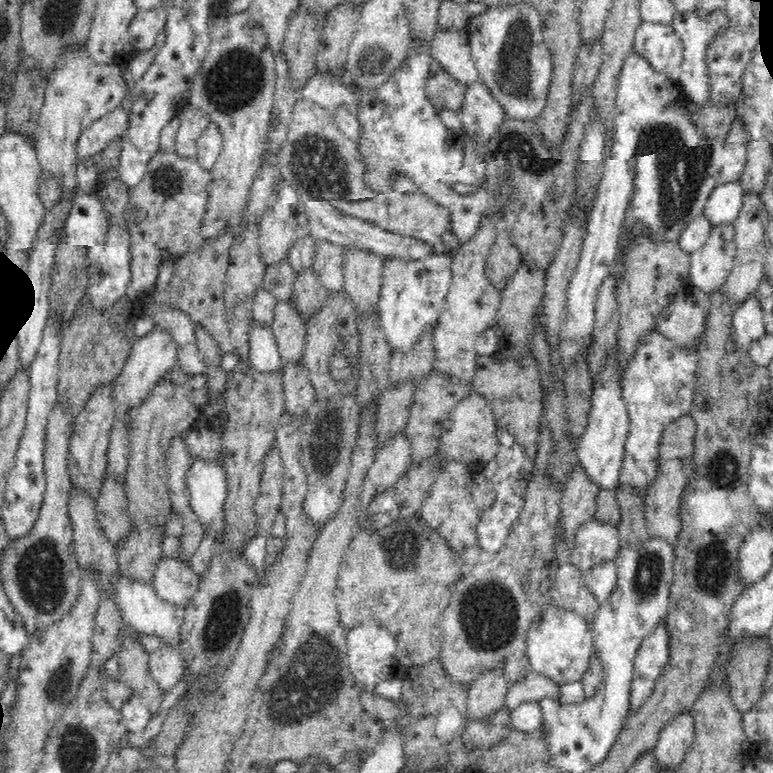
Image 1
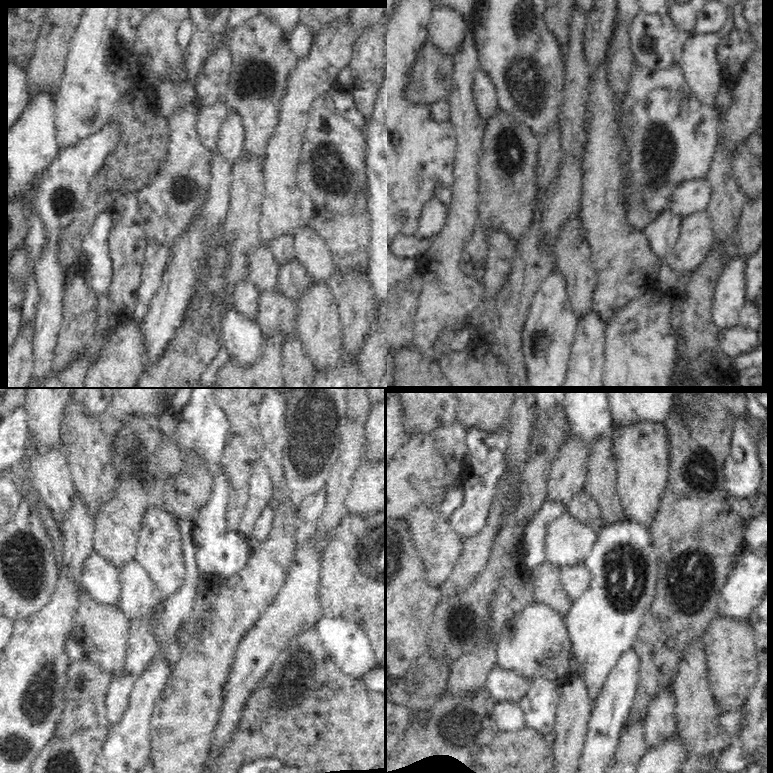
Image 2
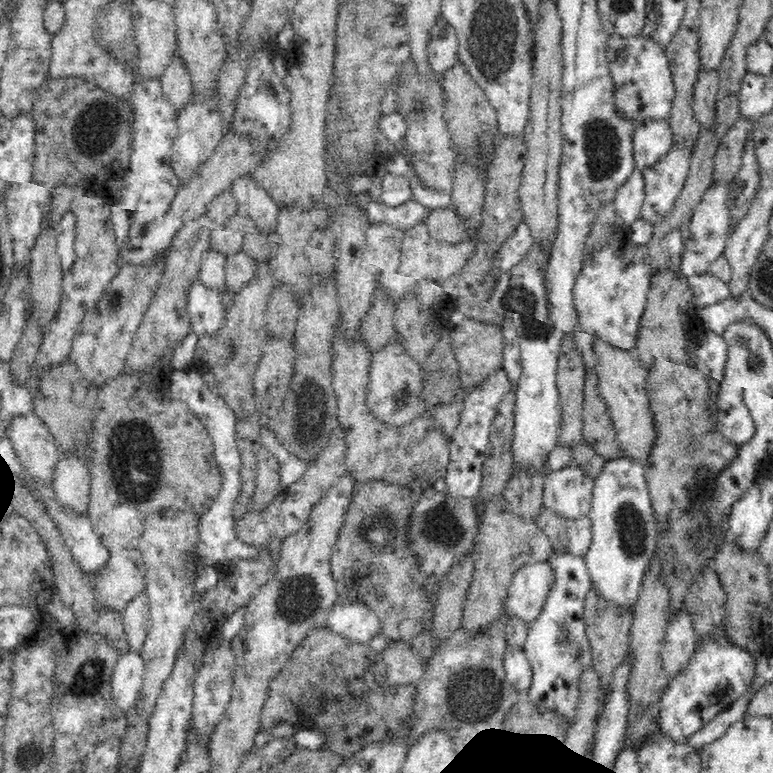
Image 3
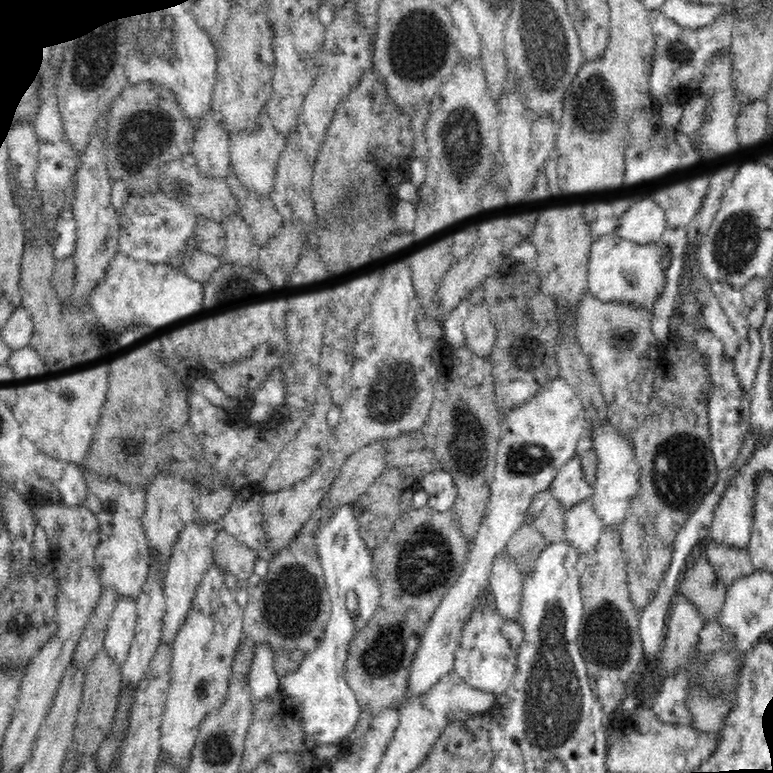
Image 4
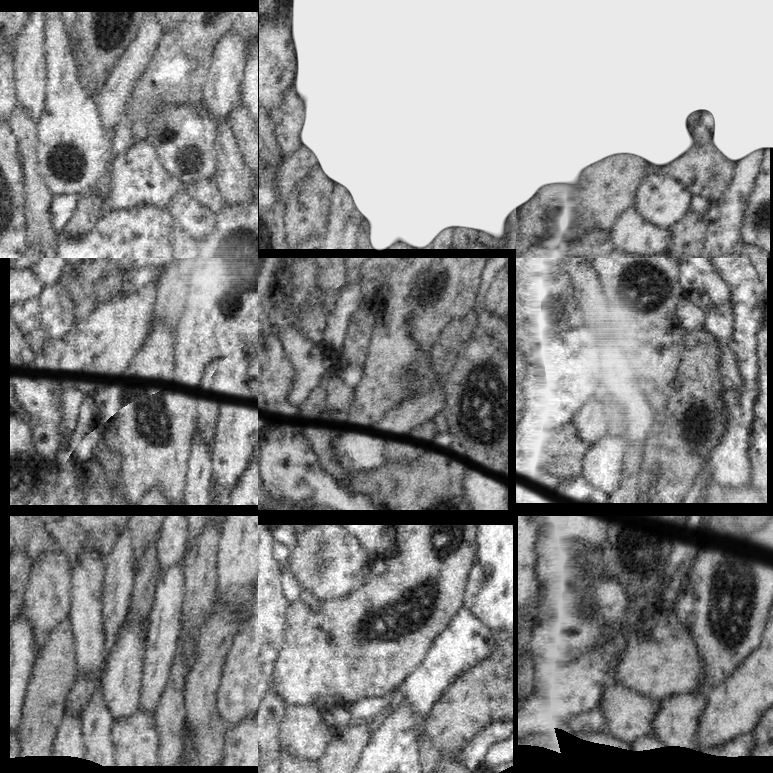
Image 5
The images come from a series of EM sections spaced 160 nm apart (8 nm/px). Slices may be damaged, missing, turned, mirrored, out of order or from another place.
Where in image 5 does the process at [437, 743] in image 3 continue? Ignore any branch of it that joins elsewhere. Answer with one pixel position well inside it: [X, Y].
[466, 642]

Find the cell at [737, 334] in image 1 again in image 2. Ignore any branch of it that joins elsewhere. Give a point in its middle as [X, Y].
[731, 294]

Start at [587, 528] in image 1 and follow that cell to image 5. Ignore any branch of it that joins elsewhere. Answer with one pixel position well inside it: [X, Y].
[591, 420]

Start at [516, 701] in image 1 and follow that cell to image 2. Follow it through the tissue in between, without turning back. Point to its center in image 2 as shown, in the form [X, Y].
[504, 685]

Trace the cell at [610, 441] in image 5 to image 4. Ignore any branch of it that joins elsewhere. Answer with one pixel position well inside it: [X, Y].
[583, 528]

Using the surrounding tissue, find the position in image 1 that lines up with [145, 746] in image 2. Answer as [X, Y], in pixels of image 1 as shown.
[161, 743]

